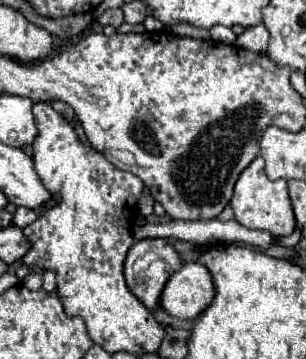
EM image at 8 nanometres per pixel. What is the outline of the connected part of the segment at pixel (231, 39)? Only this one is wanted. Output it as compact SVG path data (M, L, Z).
M214 26L210 30L210 34L212 34L212 38L216 42L222 42L222 44L234 44L236 42L236 34L228 26Z

